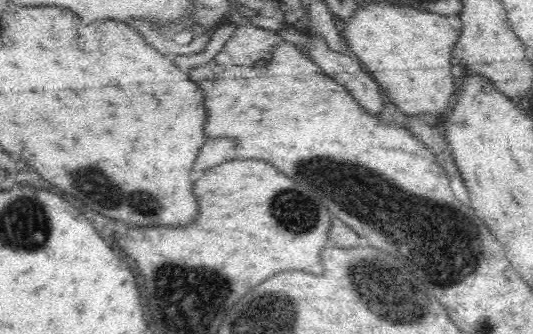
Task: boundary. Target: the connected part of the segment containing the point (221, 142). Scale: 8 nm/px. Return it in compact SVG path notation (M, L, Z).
M209 138L197 156L195 168L189 174L189 176L193 176L193 182L199 180L210 168L229 160L227 152L233 149L235 149L235 139L233 138Z

